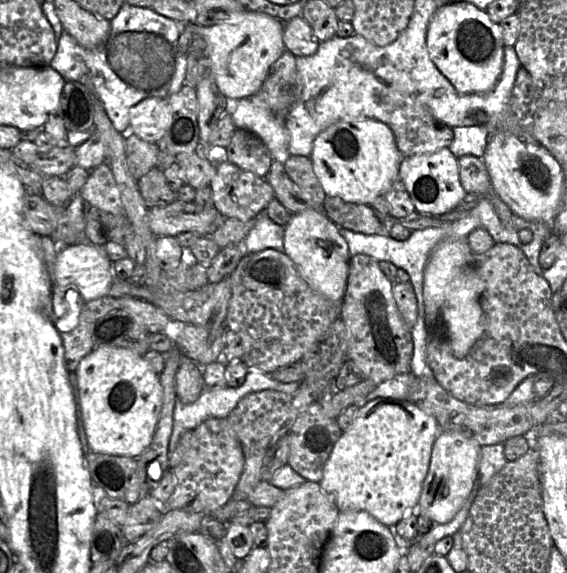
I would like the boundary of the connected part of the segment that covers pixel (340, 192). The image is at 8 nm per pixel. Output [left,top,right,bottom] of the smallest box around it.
[311,119,402,205]

